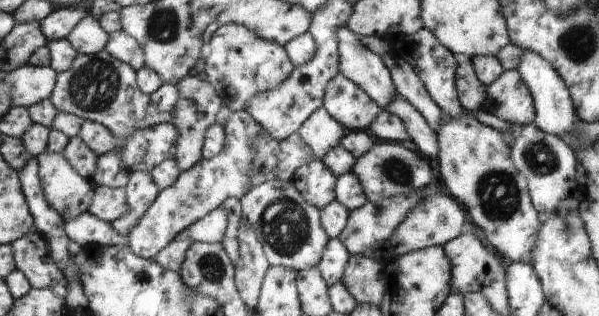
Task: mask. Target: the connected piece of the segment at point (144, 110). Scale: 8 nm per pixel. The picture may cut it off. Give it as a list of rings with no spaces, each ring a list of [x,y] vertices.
[[[106,49],[91,55],[77,54],[70,66],[57,74],[49,98],[58,112],[100,123],[109,128],[117,139],[127,142],[137,130],[163,122],[171,124],[174,120],[171,112],[158,112],[153,107],[150,96],[140,90],[136,75],[137,71],[129,64],[119,61]]]

